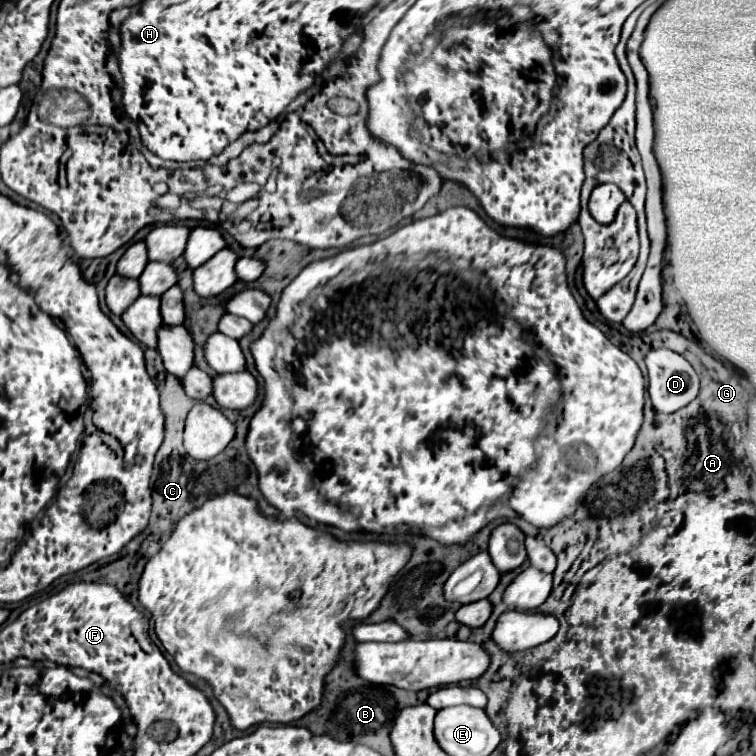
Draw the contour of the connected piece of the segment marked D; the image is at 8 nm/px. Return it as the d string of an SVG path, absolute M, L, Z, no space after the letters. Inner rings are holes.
M656 348L656 350L650 350L644 360L646 360L644 370L640 369L646 381L648 380L648 392L650 392L650 399L648 395L646 397L644 416L646 416L646 404L650 402L651 406L650 400L654 404L656 412L672 414L672 412L678 412L684 406L688 406L698 396L698 374L690 366L690 362L684 360L680 354L666 350L666 348ZM646 366L648 366L648 371Z

